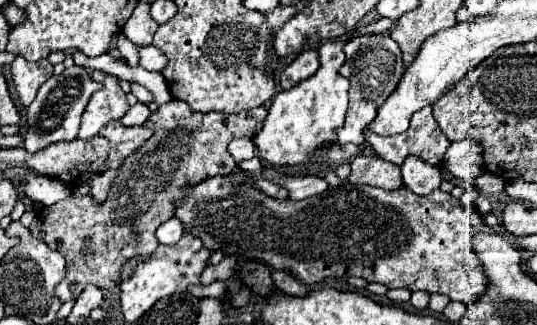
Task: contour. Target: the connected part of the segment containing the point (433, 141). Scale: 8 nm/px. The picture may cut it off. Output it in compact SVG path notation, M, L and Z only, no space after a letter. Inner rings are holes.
M432 107L418 111L410 121L410 129L402 135L378 137L366 131L364 135L378 157L396 165L402 165L408 155L416 155L430 165L440 165L438 161L450 145L450 141L440 131L436 119L432 117Z

